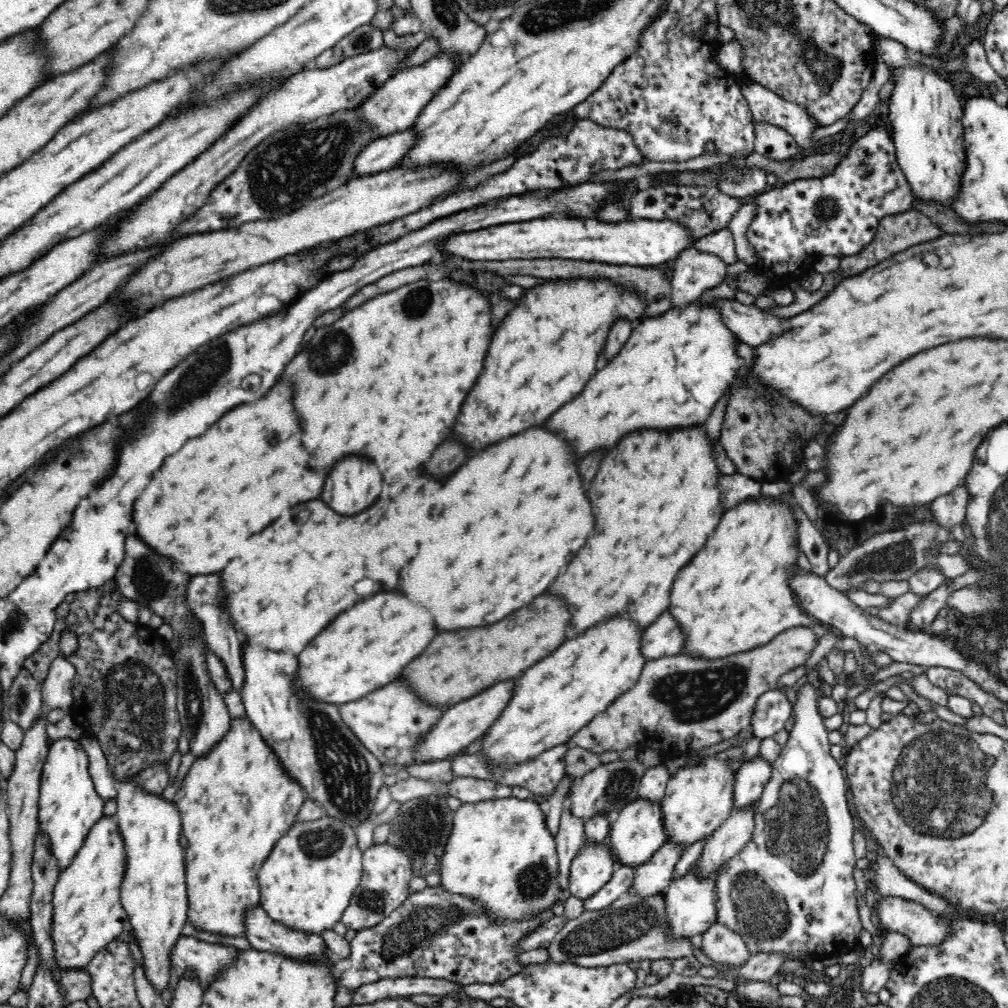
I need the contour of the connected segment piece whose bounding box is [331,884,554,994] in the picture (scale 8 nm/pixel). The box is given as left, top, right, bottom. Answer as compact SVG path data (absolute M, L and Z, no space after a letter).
M441 884L435 887L429 887L420 890L420 892L412 892L404 902L402 902L402 906L398 906L394 912L390 912L390 916L386 916L380 924L376 924L376 926L372 926L372 928L362 928L362 930L358 930L356 932L355 937L349 942L350 944L350 955L349 957L342 958L335 957L333 960L333 967L331 968L331 973L333 979L338 984L340 988L346 988L350 993L356 993L363 984L370 984L370 982L378 982L378 980L382 980L382 978L404 978L404 976L408 976L410 978L444 978L449 980L450 982L457 982L460 985L468 985L468 984L495 984L497 982L506 980L510 978L510 976L514 976L514 974L518 974L524 965L520 965L518 963L517 956L517 942L520 939L523 939L524 935L528 935L529 932L532 932L535 928L541 926L542 923L545 923L549 918L552 918L554 915L552 913L552 906L546 910L546 912L542 912L542 914L538 914L538 918L530 918L530 920L502 920L500 924L490 924L489 923L489 912L483 908L483 906L477 901L473 900L473 898L466 898L461 894L452 894L448 892L445 888L441 887Z

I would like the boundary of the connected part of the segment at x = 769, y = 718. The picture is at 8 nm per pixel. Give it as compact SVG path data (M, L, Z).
M778 688L764 692L757 698L754 715L751 718L753 736L759 739L771 738L784 730L793 715L793 706L784 690Z

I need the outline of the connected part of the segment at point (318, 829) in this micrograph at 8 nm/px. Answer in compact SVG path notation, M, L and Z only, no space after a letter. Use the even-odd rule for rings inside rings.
M322 816L315 821L294 823L290 830L278 840L273 852L262 862L258 871L259 905L270 918L280 924L299 930L322 934L324 930L333 930L334 924L341 920L344 908L350 904L355 888L362 878L363 853L358 848L355 828L344 820Z

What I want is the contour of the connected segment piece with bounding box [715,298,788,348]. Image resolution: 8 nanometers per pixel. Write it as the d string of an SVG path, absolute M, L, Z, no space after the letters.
M720 298L715 302L726 328L752 348L771 341L786 328L788 318L780 318L772 312L745 306L736 299Z

